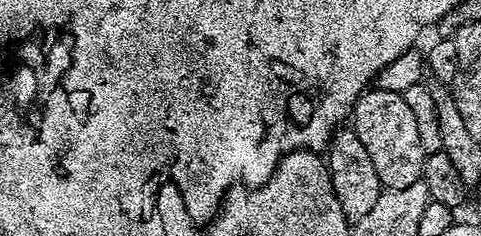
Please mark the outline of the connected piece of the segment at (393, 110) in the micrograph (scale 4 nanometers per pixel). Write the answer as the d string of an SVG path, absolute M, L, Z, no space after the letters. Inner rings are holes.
M374 88L364 90L359 95L359 99L355 101L353 128L357 132L361 144L365 144L365 149L369 152L369 157L373 160L373 168L377 168L379 184L383 190L409 188L409 184L422 179L425 155L421 148L421 135L417 132L417 123L413 117L413 111L409 108L409 104L405 104L402 94L385 92L384 90L376 90Z

